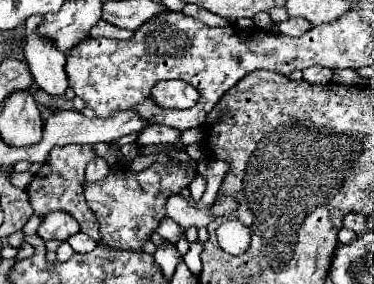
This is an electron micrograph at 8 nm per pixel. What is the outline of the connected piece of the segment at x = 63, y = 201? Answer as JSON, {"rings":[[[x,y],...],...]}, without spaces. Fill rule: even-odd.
{"rings":[[[64,146],[62,150],[52,150],[48,162],[44,162],[44,166],[38,170],[26,192],[30,194],[30,204],[38,216],[46,216],[46,212],[54,210],[64,210],[76,218],[84,234],[100,242],[102,234],[98,230],[96,214],[88,208],[84,198],[84,170],[94,158],[98,158],[98,154],[92,146]]]}

